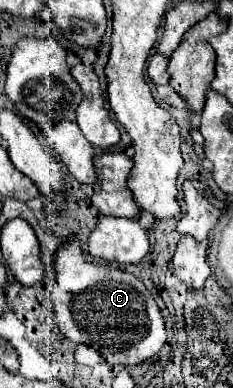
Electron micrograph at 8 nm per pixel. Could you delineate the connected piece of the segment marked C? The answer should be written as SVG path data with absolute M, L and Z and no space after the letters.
M74 237L60 247L54 265L58 279L52 287L52 305L64 337L94 347L110 365L126 367L140 365L162 349L166 341L164 319L140 279L122 273L114 265L88 261Z

